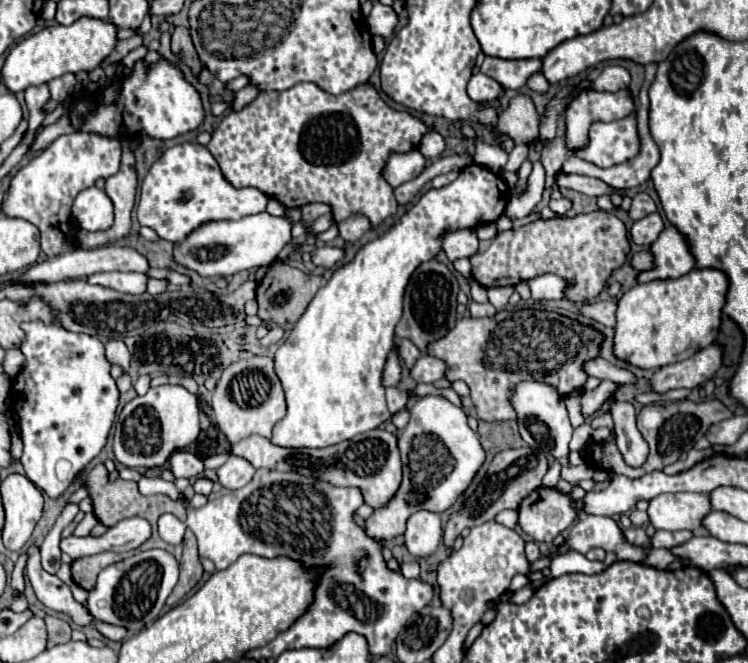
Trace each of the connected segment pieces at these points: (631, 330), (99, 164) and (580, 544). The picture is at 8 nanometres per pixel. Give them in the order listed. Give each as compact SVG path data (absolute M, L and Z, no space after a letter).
M690 270L686 276L676 280L654 280L648 284L638 284L622 294L616 310L614 326L614 356L636 368L662 368L680 360L694 356L698 350L710 346L718 334L722 320L722 306L726 302L728 278L720 270Z
M86 132L64 134L12 176L8 194L2 200L2 214L32 222L40 230L42 252L50 258L82 248L76 240L76 226L70 220L72 202L82 190L94 186L96 180L114 176L120 170L120 158L120 140Z
M580 512L578 522L572 526L564 544L552 546L548 552L544 552L540 560L530 564L530 572L534 574L544 568L550 568L550 554L564 554L566 550L586 554L590 548L604 548L606 552L616 552L618 560L628 560L628 562L640 562L646 556L644 548L632 546L624 540L620 526L616 526L612 518L590 516Z

